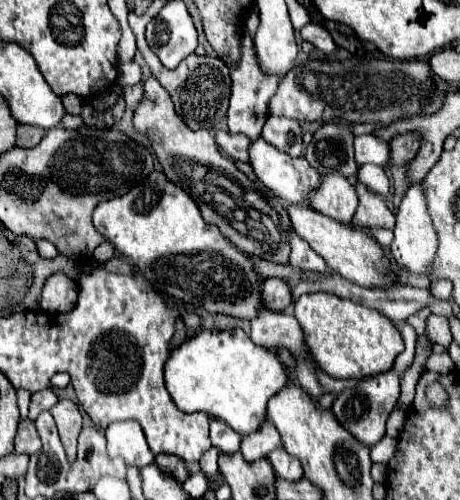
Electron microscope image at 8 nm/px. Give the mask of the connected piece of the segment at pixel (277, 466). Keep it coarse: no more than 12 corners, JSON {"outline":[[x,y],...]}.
{"outline":[[283,447],[267,457],[277,477],[303,477],[301,461]]}

